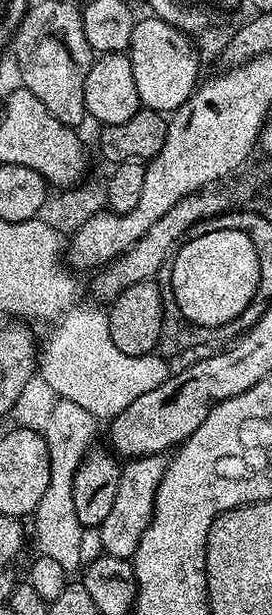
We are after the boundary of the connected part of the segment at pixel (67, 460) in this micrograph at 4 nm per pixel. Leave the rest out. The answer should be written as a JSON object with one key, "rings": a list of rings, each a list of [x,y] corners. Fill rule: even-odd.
{"rings":[[[59,397],[53,404],[46,426],[41,430],[45,438],[45,445],[48,446],[49,482],[44,496],[40,498],[40,503],[32,514],[32,521],[34,520],[32,536],[33,539],[34,536],[36,538],[37,553],[55,559],[67,574],[75,573],[83,563],[82,544],[86,534],[81,522],[76,517],[72,482],[79,462],[91,447],[90,440],[94,436],[96,424],[98,424],[96,417],[89,414],[84,406]]]}

